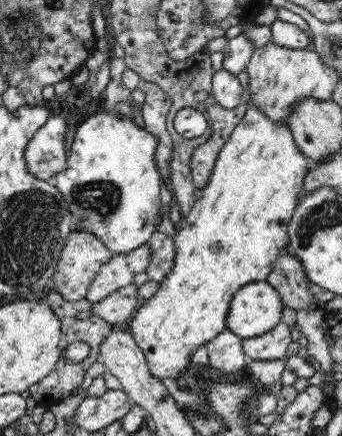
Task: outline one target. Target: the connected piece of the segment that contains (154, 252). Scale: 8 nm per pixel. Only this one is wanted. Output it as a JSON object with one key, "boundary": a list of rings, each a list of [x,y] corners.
{"boundary":[[[155,230],[149,241],[149,252],[151,260],[145,271],[150,280],[162,281],[173,266],[175,243],[170,236]]]}

